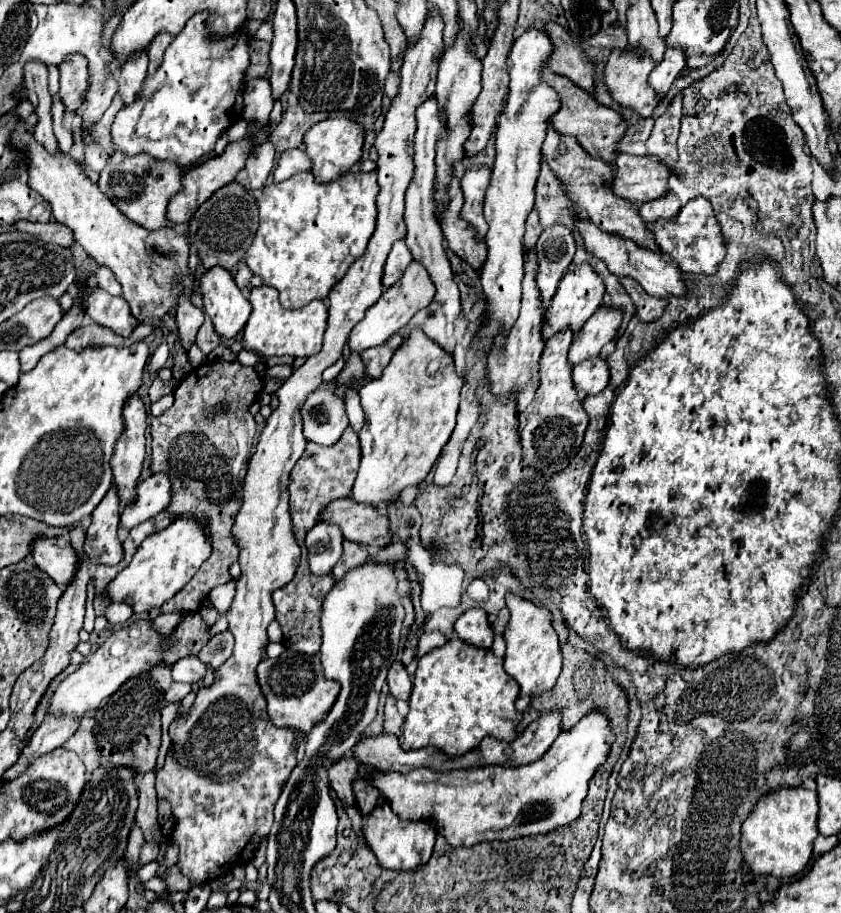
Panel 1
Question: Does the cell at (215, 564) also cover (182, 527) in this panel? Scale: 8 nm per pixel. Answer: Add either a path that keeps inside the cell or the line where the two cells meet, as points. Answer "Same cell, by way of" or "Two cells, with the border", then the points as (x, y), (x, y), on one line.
Two cells, with the border (172, 598), (187, 585), (187, 582), (195, 576), (203, 562), (212, 554), (212, 544), (208, 528), (206, 527), (206, 521), (188, 516), (175, 518)

